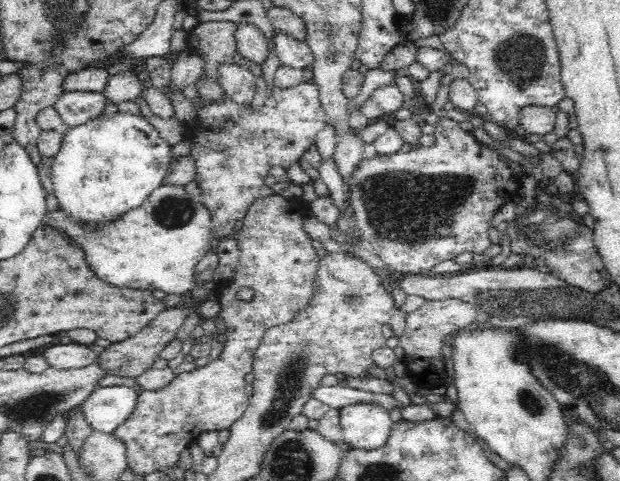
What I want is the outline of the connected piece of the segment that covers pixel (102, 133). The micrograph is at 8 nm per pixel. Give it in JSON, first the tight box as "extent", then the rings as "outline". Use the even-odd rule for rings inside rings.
{"extent":[52,111,171,222],"outline":[[[117,111],[115,114],[93,117],[91,120],[69,127],[63,132],[61,148],[52,160],[54,196],[59,206],[76,220],[85,222],[109,222],[141,206],[154,188],[160,187],[169,174],[171,148],[159,132],[143,115]]]}

